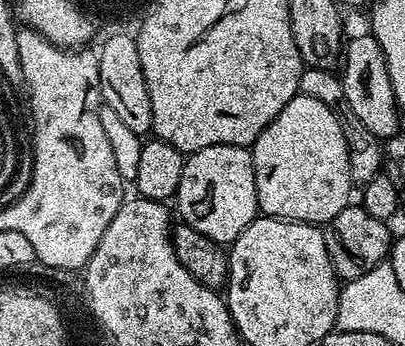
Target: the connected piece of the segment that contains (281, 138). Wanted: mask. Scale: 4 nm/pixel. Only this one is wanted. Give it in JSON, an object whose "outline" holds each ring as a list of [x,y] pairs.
{"outline":[[[293,96],[252,146],[258,211],[277,220],[329,225],[351,203],[348,146],[338,115],[320,98]]]}

